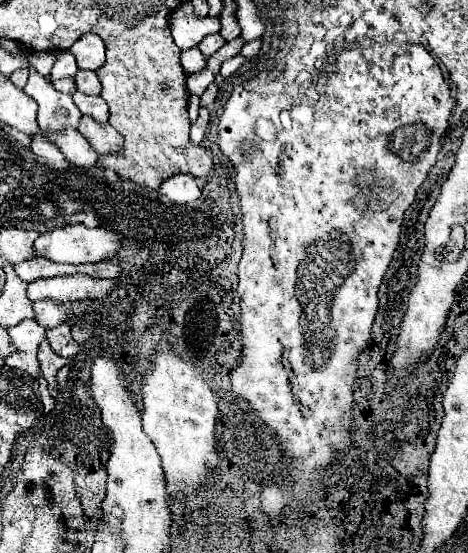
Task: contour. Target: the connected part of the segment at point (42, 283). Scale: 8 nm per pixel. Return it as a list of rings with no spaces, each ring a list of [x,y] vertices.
[[[75,274],[75,276],[35,280],[27,286],[27,294],[31,302],[39,298],[71,302],[71,300],[85,300],[85,298],[105,298],[109,296],[109,292],[113,292],[115,286],[117,280],[99,280],[85,274]]]

